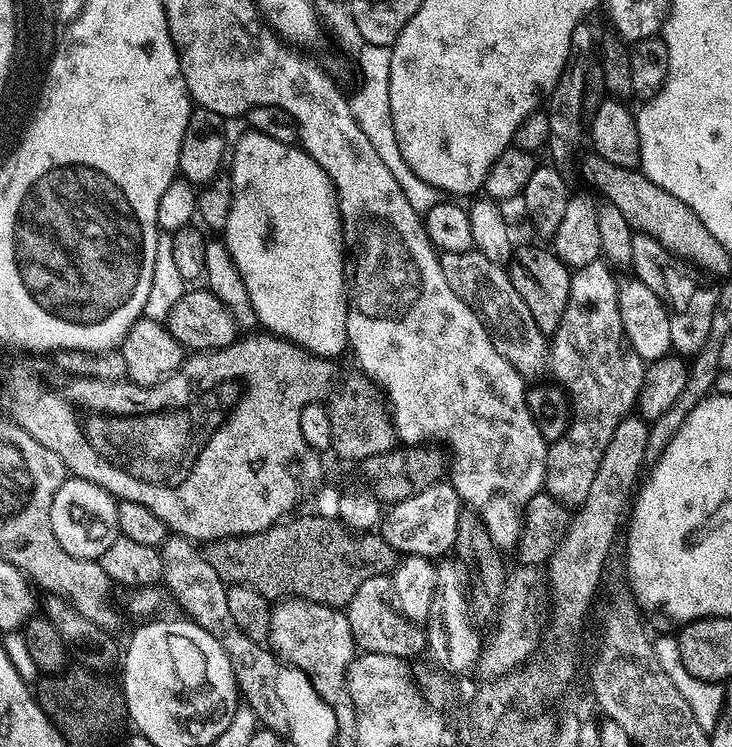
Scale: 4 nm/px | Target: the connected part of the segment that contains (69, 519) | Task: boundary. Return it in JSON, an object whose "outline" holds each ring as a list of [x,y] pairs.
{"outline":[[[67,478],[58,486],[50,507],[49,525],[58,545],[68,557],[99,561],[102,554],[122,534],[120,511],[115,496],[94,482]]]}

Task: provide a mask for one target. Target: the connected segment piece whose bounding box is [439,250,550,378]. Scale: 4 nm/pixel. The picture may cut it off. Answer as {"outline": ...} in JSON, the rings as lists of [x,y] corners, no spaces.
{"outline":[[[478,251],[440,252],[440,265],[450,290],[462,298],[480,316],[494,342],[494,350],[514,366],[514,370],[525,378],[540,376],[550,368],[550,340],[543,330],[534,322],[534,314],[526,302],[522,302],[518,290],[514,290],[511,278],[501,265],[486,258]]]}

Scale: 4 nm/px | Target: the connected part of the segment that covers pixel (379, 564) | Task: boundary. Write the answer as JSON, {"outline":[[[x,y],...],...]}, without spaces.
{"outline":[[[296,516],[285,518],[277,523],[271,524],[266,530],[255,532],[254,534],[246,534],[245,536],[231,536],[225,540],[214,540],[203,545],[202,551],[206,562],[210,562],[210,566],[214,566],[214,570],[218,574],[218,578],[224,580],[225,585],[241,584],[242,586],[250,586],[254,590],[258,590],[258,594],[262,594],[269,602],[279,602],[285,598],[295,598],[297,600],[309,600],[310,602],[318,602],[325,604],[331,608],[347,609],[350,598],[354,598],[354,594],[358,594],[358,586],[362,586],[362,582],[366,582],[366,578],[378,578],[379,576],[388,576],[394,573],[398,563],[398,554],[384,540],[384,537],[375,531],[357,534],[351,528],[345,528],[339,519],[328,516]]]}

